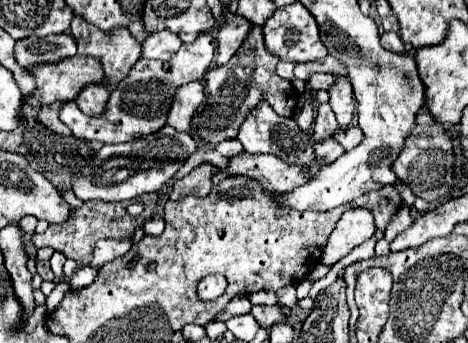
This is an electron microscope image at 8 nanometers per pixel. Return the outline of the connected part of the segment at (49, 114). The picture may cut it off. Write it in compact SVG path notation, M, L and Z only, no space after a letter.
M59 100L59 102L53 102L53 104L49 104L49 106L43 106L41 112L39 112L39 120L41 120L47 128L51 128L53 132L57 132L57 134L61 134L61 136L69 136L69 134L71 134L69 128L67 128L65 124L61 124L61 120L59 120L59 112L61 112L63 106L65 106L65 100Z

